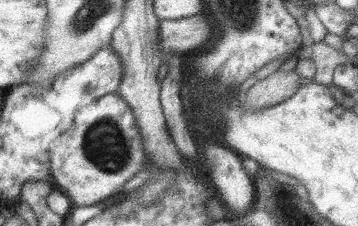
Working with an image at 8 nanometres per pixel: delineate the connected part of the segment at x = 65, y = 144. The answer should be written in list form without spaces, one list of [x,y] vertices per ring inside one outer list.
[[[117,92],[76,110],[72,125],[49,145],[55,189],[65,193],[74,207],[91,206],[121,194],[123,185],[147,161],[144,140],[130,106]]]

